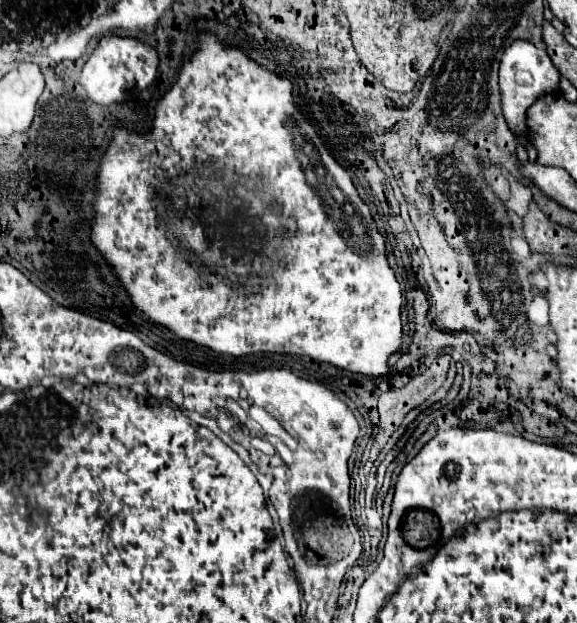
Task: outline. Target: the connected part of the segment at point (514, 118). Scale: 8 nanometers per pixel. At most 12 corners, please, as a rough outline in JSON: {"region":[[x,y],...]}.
{"region":[[514,40],[502,54],[502,110],[526,134],[526,110],[560,86],[546,50]]}

